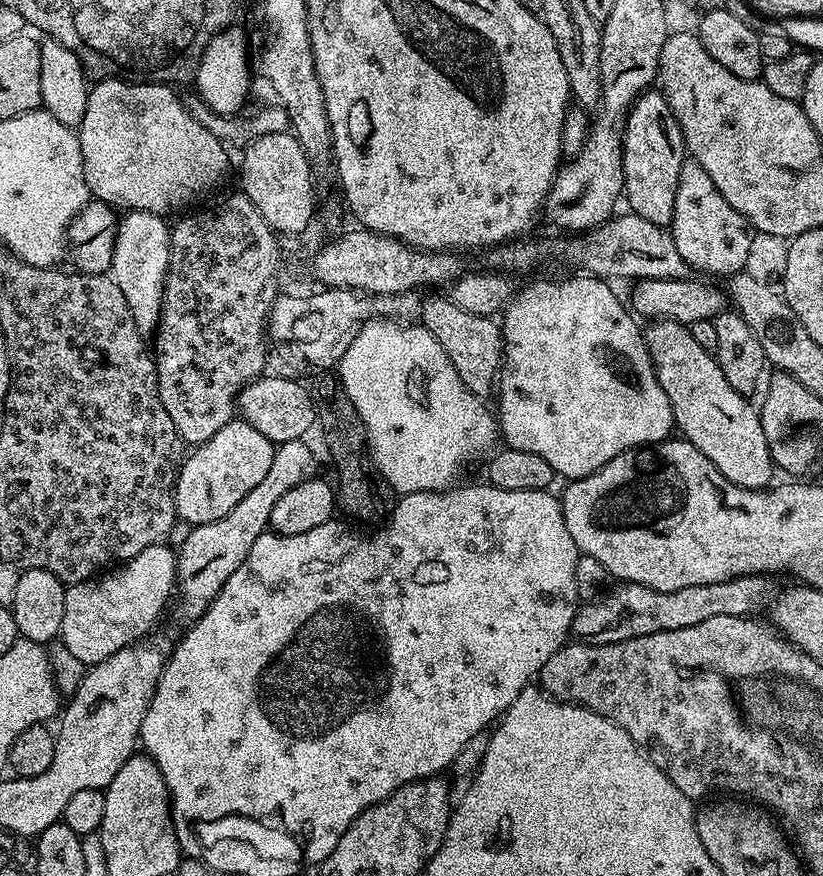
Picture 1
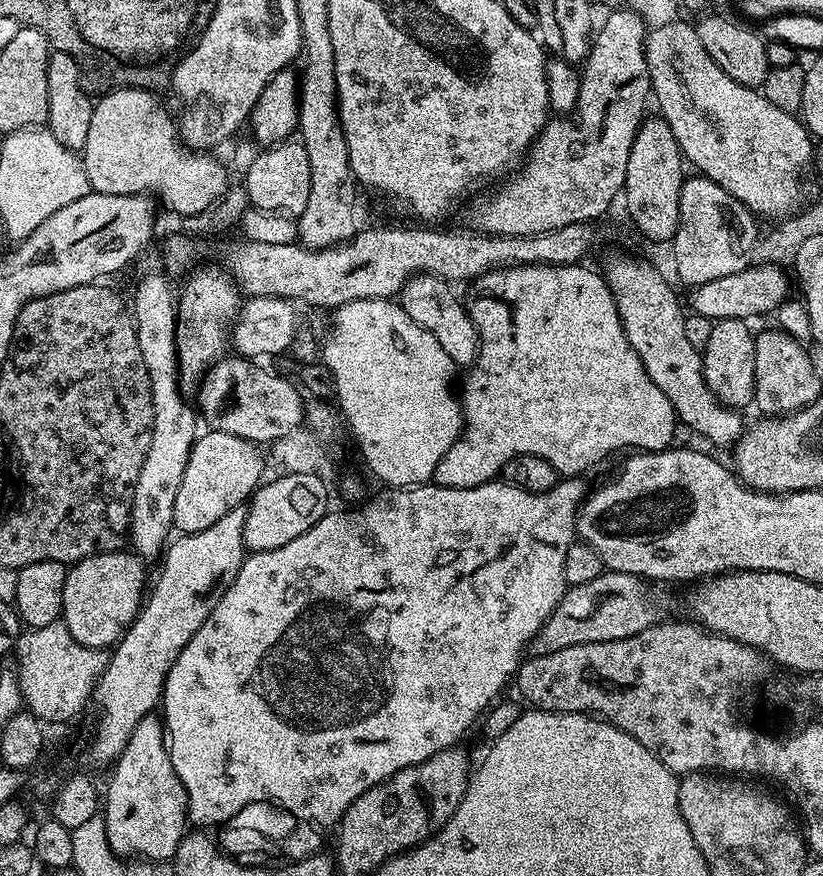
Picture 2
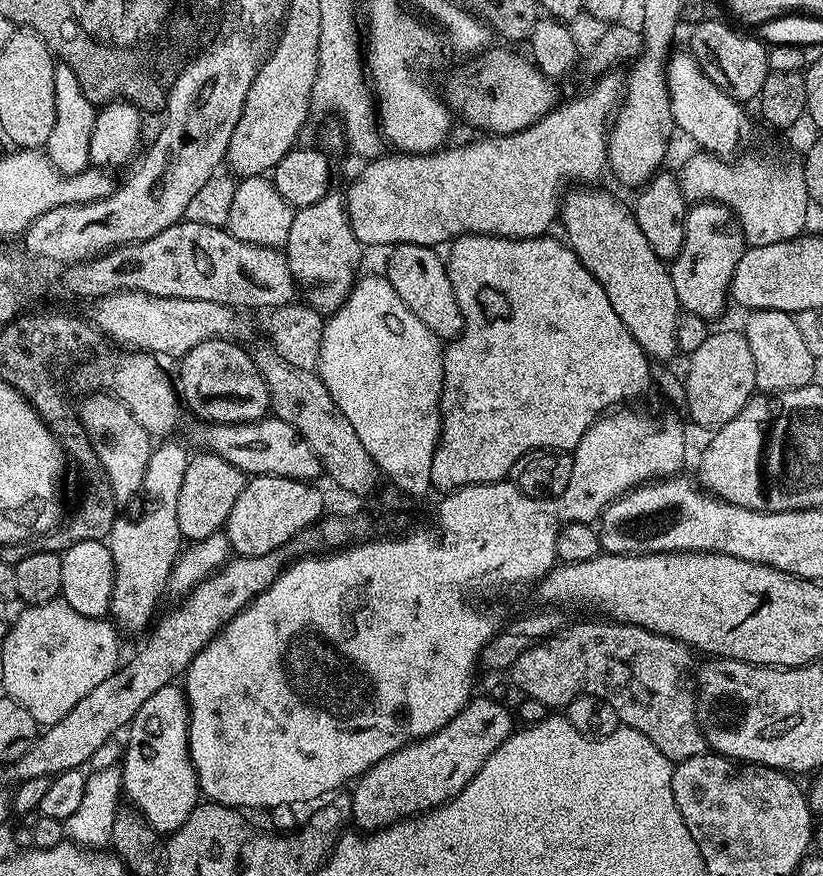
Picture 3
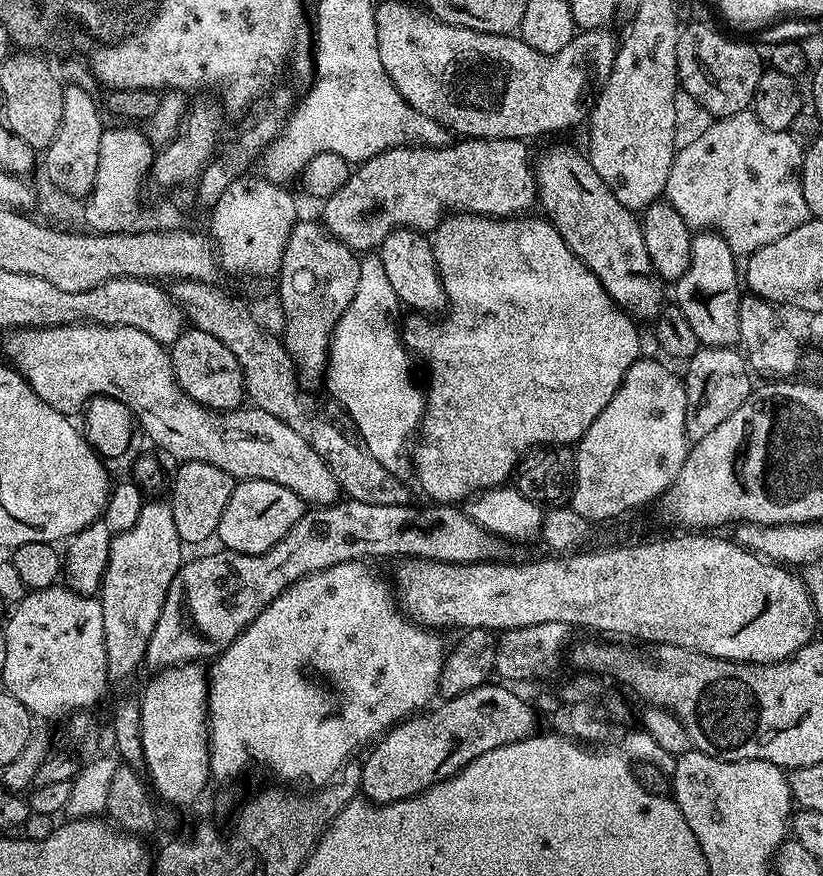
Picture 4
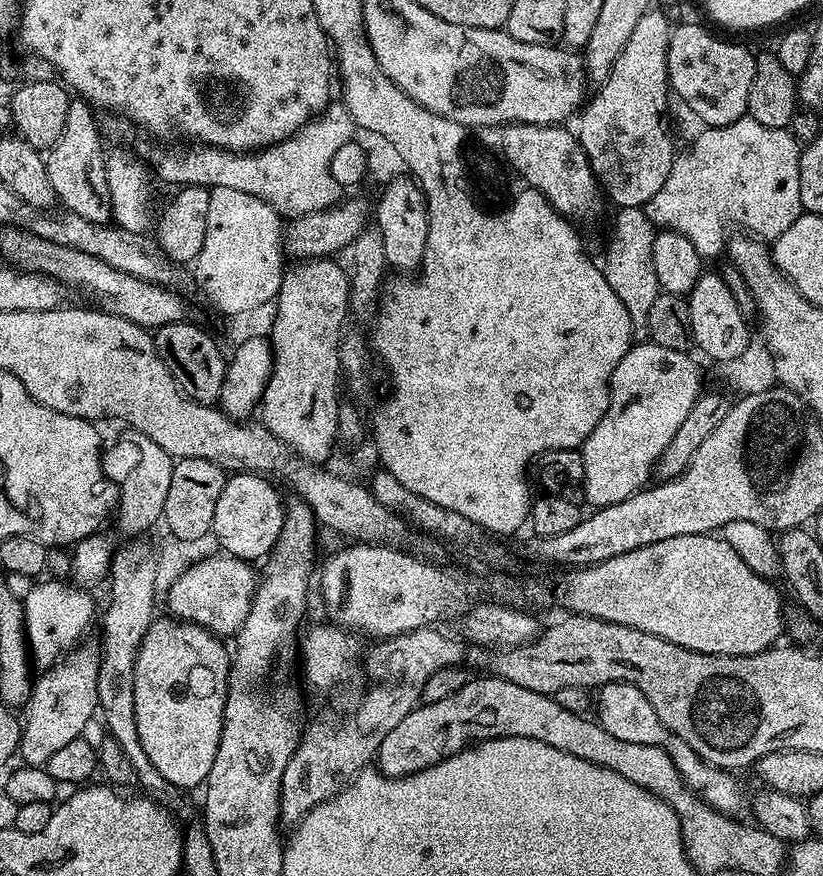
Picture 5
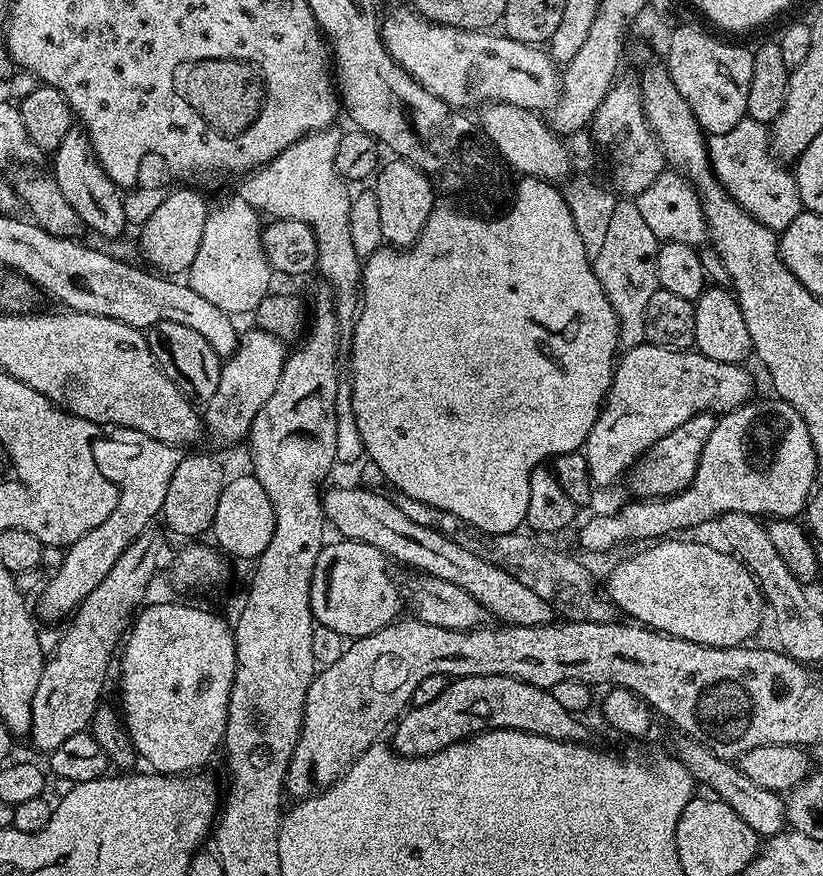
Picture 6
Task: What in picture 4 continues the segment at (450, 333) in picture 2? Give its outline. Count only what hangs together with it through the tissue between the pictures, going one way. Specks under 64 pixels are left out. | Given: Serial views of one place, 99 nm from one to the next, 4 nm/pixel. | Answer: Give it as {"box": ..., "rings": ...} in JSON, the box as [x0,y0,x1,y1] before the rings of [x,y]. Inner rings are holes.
{"box":[378,228,448,314],"rings":[[[396,228],[380,243],[378,255],[382,258],[382,267],[386,270],[390,286],[394,286],[394,294],[405,309],[412,308],[408,310],[416,314],[443,313],[447,309],[448,295],[444,293],[444,287],[440,281],[440,271],[434,258],[432,240],[425,233],[415,232],[412,228]]]}

